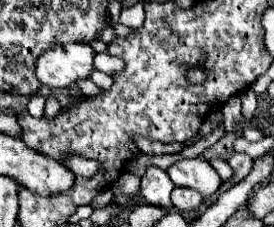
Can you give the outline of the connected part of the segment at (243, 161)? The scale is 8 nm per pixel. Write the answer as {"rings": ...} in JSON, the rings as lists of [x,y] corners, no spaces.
{"rings":[[[237,152],[237,154],[233,154],[233,156],[229,158],[229,166],[233,168],[235,176],[233,176],[233,180],[229,180],[229,182],[223,182],[223,184],[221,184],[219,194],[221,194],[221,192],[225,192],[225,190],[229,190],[233,184],[237,184],[239,180],[243,180],[243,178],[251,172],[253,158],[251,158],[249,154],[241,154],[241,152]]]}

